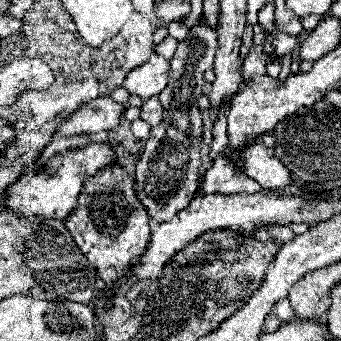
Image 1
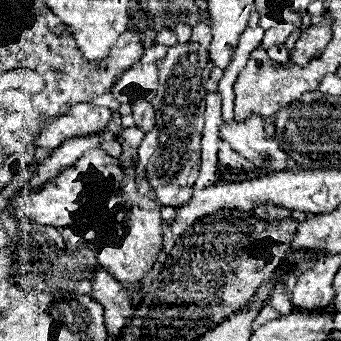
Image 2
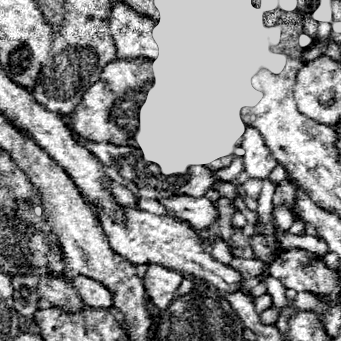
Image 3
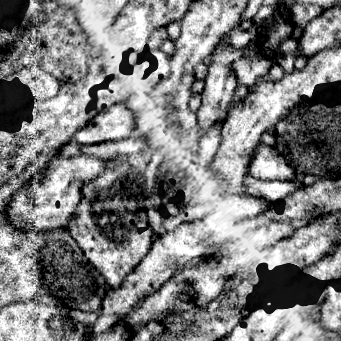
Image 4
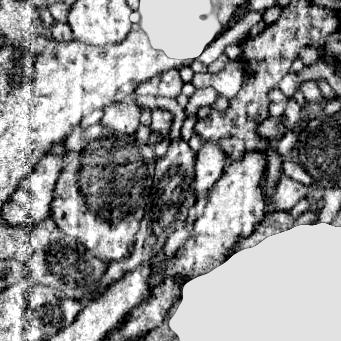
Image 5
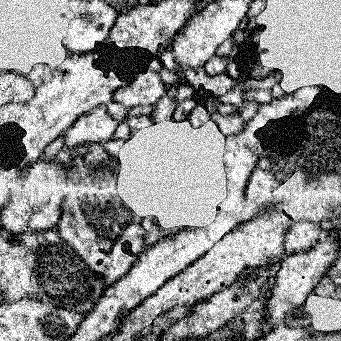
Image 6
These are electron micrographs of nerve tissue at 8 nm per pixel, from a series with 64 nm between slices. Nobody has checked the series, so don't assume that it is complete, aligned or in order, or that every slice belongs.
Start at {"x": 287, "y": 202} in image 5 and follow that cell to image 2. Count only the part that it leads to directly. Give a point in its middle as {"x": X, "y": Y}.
{"x": 250, "y": 140}

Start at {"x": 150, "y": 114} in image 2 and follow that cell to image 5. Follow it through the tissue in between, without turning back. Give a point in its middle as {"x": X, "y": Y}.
{"x": 163, "y": 120}

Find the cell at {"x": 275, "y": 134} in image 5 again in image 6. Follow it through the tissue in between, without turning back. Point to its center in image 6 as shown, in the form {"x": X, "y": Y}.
{"x": 230, "y": 125}

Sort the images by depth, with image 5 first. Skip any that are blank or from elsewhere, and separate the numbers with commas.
5, 3, 6, 4, 1, 2

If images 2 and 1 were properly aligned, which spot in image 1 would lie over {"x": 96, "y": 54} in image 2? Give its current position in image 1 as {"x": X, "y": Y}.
{"x": 102, "y": 45}

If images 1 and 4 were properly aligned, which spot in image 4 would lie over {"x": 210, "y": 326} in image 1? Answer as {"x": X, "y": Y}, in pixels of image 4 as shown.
{"x": 215, "y": 334}

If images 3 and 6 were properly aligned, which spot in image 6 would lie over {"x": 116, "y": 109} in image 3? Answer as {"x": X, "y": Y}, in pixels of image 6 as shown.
{"x": 105, "y": 231}

